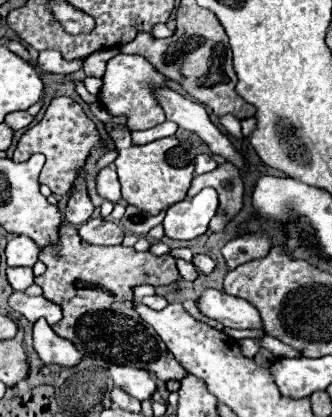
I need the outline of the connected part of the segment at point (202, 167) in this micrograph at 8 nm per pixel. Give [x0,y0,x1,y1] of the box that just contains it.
[196,154,218,174]

